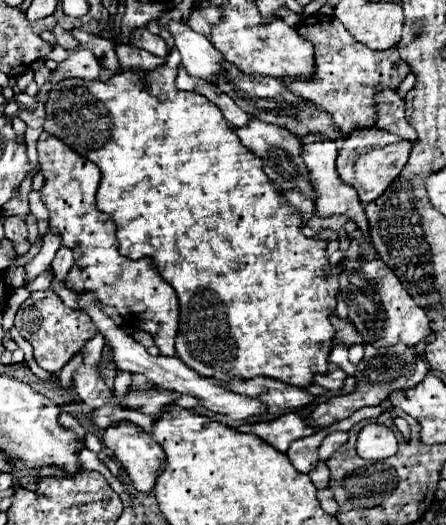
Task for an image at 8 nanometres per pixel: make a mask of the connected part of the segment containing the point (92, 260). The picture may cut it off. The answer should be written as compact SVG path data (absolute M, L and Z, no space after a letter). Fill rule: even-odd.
M49 136L47 140L39 142L37 150L39 150L41 172L45 174L45 184L41 188L41 200L45 202L45 206L49 210L49 216L51 216L49 224L61 234L63 246L67 246L75 252L75 268L71 268L67 274L67 286L77 292L79 290L97 292L97 298L101 300L101 304L115 306L127 326L149 332L163 356L175 356L175 336L177 336L179 327L177 294L171 288L171 284L167 284L159 276L159 272L155 272L155 264L151 264L151 260L147 260L147 256L143 260L129 260L117 252L115 222L111 220L111 216L97 210L97 206L95 206L95 192L97 192L97 186L101 180L99 168L95 164L91 164L89 160L85 160L83 156L79 156L77 152L73 152L69 146L65 146L55 136Z

